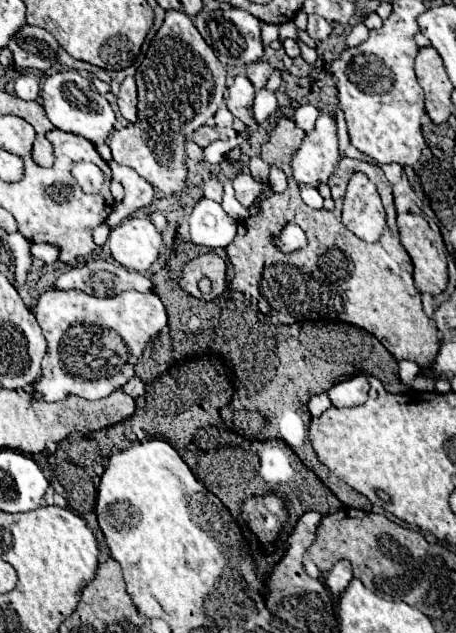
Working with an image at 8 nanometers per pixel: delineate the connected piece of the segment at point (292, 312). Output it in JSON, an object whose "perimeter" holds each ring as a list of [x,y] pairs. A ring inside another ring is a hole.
{"perimeter":[[[280,119],[270,133],[270,139],[264,143],[264,161],[284,171],[288,187],[278,195],[278,199],[266,199],[258,215],[238,223],[238,233],[228,245],[228,259],[232,265],[236,265],[236,275],[230,287],[240,293],[248,293],[254,287],[254,279],[258,279],[258,289],[264,297],[274,301],[272,313],[280,323],[292,325],[298,321],[344,321],[374,333],[374,337],[396,359],[408,359],[418,363],[422,369],[430,369],[438,355],[440,341],[436,337],[434,321],[422,311],[420,291],[412,279],[414,267],[410,255],[398,239],[394,221],[396,213],[388,213],[390,231],[384,231],[384,239],[372,245],[352,235],[340,221],[346,183],[354,171],[376,177],[376,181],[380,181],[382,199],[384,195],[392,195],[392,185],[378,165],[344,157],[330,177],[338,179],[330,181],[336,209],[324,211],[308,207],[300,199],[294,177],[290,177],[290,165],[286,165],[286,161],[290,161],[290,153],[298,149],[304,135],[306,133],[302,133],[302,129],[298,129],[290,119]],[[288,223],[296,223],[306,233],[308,245],[300,251],[282,253],[274,241]]]}

